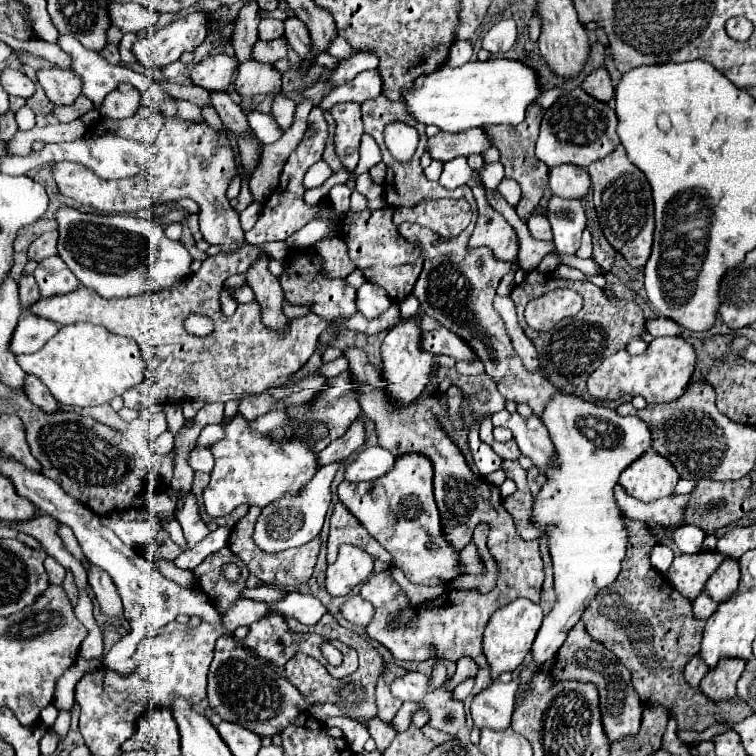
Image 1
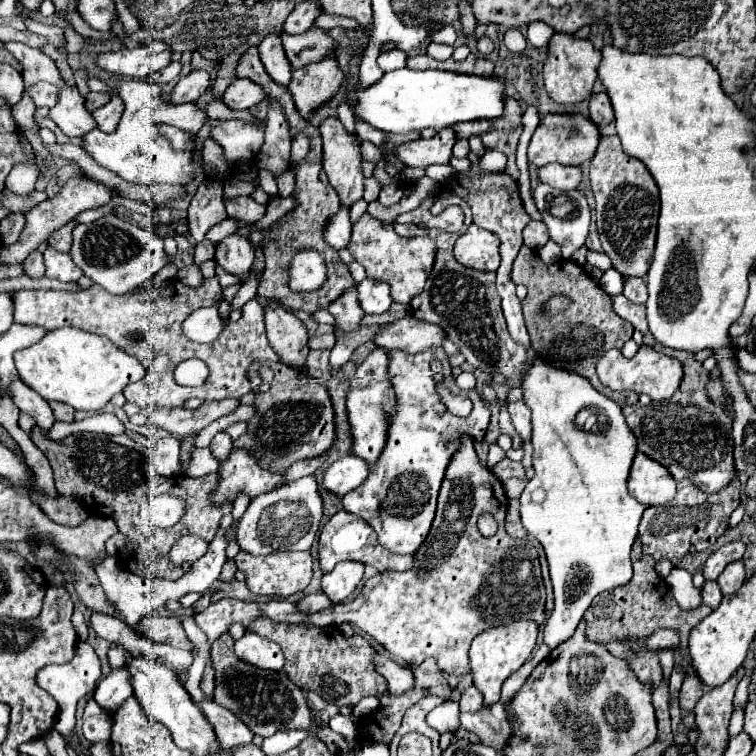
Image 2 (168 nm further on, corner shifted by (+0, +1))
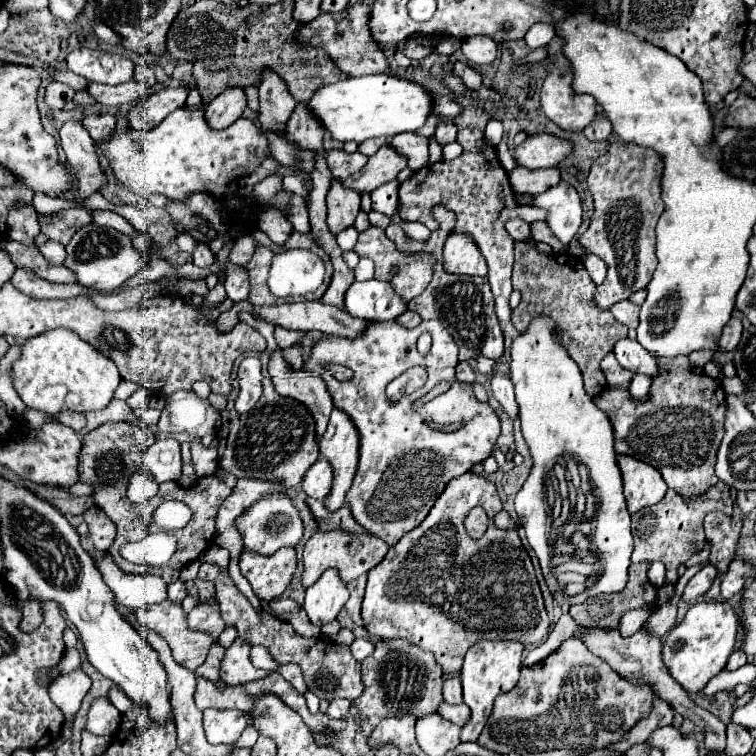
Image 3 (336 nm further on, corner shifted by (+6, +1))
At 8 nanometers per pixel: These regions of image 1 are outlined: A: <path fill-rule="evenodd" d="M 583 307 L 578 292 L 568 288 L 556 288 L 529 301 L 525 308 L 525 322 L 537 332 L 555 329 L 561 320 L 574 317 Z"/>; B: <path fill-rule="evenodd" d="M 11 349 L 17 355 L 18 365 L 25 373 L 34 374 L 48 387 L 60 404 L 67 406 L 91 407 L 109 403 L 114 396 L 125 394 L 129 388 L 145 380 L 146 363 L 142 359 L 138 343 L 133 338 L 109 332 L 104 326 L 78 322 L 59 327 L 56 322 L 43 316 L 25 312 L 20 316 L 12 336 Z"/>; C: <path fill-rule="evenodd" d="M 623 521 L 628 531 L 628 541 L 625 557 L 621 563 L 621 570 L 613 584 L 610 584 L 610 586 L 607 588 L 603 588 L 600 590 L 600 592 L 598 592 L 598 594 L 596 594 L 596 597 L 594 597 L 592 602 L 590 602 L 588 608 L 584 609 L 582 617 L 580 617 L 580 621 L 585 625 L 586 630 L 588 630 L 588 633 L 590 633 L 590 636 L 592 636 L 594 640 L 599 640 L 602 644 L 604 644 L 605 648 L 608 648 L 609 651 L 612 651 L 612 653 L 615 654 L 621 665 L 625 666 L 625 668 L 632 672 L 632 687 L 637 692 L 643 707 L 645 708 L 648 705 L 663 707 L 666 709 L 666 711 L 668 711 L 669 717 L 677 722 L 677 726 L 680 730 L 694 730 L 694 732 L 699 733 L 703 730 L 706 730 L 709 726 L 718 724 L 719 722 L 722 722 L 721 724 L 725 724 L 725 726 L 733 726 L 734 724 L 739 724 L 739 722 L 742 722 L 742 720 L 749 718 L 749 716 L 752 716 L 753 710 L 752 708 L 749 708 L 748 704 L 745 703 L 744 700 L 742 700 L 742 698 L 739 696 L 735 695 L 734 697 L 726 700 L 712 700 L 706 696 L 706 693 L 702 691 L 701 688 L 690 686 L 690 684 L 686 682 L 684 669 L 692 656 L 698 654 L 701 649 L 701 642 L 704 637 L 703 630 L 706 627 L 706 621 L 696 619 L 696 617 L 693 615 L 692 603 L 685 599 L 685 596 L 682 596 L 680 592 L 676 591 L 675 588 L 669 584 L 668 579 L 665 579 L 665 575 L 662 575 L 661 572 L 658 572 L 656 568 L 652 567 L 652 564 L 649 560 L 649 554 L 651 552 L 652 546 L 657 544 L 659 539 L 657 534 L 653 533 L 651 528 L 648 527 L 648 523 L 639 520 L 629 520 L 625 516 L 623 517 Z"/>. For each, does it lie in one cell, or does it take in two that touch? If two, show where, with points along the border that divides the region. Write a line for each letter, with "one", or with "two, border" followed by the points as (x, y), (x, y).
A: one
B: two, border (59, 327), (55, 334), (35, 351), (16, 354)
C: one

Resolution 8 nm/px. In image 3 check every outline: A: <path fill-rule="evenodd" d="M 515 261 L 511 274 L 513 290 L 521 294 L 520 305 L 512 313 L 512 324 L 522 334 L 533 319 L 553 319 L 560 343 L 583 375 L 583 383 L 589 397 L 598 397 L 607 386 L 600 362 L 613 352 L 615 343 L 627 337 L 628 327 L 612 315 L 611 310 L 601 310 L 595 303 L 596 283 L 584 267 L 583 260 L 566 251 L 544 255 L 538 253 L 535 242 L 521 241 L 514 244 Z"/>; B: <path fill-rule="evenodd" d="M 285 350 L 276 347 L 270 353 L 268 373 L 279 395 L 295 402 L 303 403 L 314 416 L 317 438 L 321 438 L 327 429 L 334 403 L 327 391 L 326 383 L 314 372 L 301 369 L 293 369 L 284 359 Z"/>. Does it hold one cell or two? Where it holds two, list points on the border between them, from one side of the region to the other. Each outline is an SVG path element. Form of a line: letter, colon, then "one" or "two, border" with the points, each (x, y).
A: one
B: one

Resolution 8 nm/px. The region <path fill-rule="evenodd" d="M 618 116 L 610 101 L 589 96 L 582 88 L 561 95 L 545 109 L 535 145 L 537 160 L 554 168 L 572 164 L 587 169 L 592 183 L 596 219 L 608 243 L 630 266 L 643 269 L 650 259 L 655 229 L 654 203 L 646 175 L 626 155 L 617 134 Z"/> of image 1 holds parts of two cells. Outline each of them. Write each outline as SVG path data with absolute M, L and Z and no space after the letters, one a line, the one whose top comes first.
M574 88L545 109L535 145L536 159L545 162L550 169L561 164L588 169L590 164L603 160L620 147L618 121L616 109L610 101L597 100L584 89Z
M622 145L603 160L590 164L587 172L590 174L595 215L601 232L630 266L643 269L651 256L655 229L655 208L646 175L630 162Z

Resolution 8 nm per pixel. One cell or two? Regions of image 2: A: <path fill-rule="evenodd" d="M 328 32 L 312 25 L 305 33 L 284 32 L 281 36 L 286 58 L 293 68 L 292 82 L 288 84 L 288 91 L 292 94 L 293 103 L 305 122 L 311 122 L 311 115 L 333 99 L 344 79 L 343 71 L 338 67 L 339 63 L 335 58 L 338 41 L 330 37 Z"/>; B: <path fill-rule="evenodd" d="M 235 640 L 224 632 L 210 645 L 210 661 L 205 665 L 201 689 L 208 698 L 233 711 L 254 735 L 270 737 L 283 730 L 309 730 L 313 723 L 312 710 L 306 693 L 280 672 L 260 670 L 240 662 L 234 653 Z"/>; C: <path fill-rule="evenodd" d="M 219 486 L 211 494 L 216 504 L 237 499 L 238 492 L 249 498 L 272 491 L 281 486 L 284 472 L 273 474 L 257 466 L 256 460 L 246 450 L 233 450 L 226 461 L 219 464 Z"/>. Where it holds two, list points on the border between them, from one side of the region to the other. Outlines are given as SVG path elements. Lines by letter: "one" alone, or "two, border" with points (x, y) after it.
A: two, border (334, 57), (327, 57), (321, 61), (293, 70)
B: two, border (209, 661), (212, 663), (214, 670), (213, 697)
C: one

